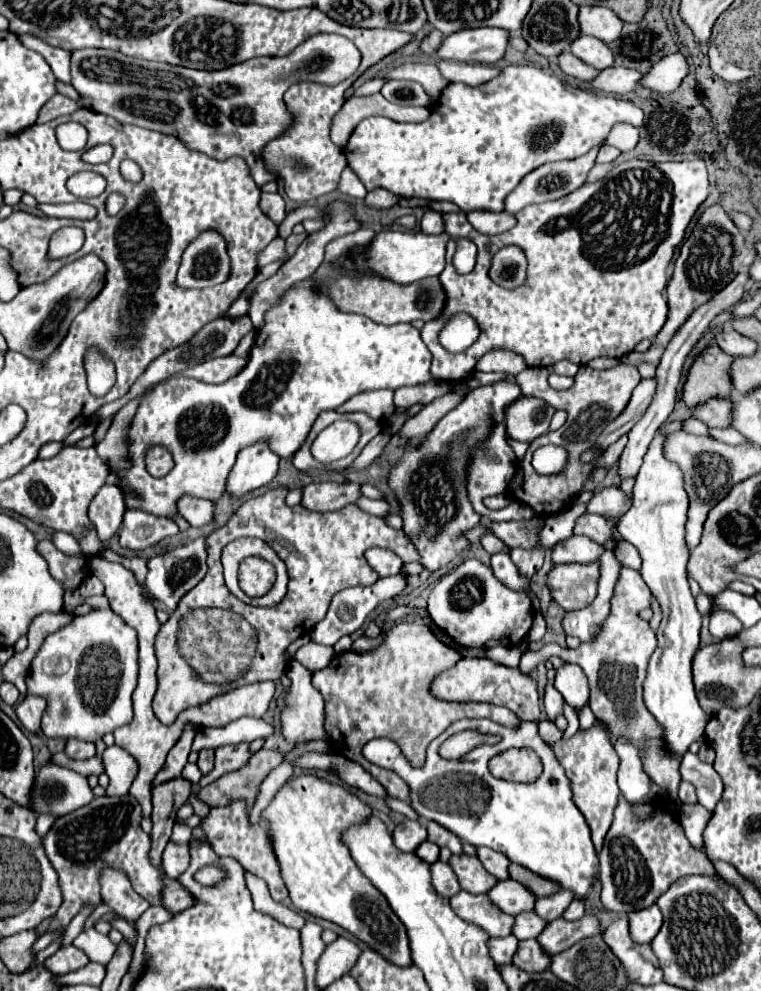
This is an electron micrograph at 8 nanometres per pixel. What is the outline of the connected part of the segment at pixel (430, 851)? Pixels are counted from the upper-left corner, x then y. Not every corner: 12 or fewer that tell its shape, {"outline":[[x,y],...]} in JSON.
{"outline":[[424,841],[416,855],[426,863],[436,863],[440,847],[432,841]]}

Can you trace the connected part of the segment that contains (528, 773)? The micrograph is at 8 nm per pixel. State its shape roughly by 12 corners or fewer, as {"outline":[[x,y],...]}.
{"outline":[[506,749],[490,759],[500,779],[530,783],[542,763],[532,749]]}

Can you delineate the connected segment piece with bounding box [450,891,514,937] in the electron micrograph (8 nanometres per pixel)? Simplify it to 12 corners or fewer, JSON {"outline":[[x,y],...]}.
{"outline":[[466,891],[450,899],[466,923],[490,937],[508,937],[514,917],[500,911],[488,895]]}

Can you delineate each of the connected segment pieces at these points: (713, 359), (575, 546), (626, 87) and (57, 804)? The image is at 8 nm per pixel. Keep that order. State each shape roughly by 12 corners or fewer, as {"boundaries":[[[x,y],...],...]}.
{"boundaries":[[[712,343],[692,365],[690,409],[732,393],[732,357]],[[590,537],[554,545],[554,563],[598,561],[606,549]],[[608,67],[592,87],[626,95],[644,75],[636,69]],[[48,761],[32,799],[38,813],[68,815],[94,793],[84,775]]]}

